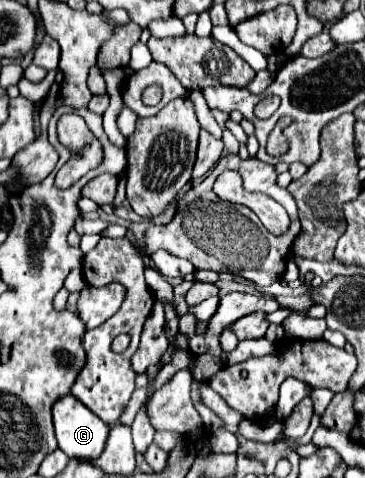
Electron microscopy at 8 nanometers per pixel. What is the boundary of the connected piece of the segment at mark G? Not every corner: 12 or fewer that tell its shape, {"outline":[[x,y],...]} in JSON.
{"outline":[[74,395],[52,407],[58,447],[96,459],[108,425]]}

